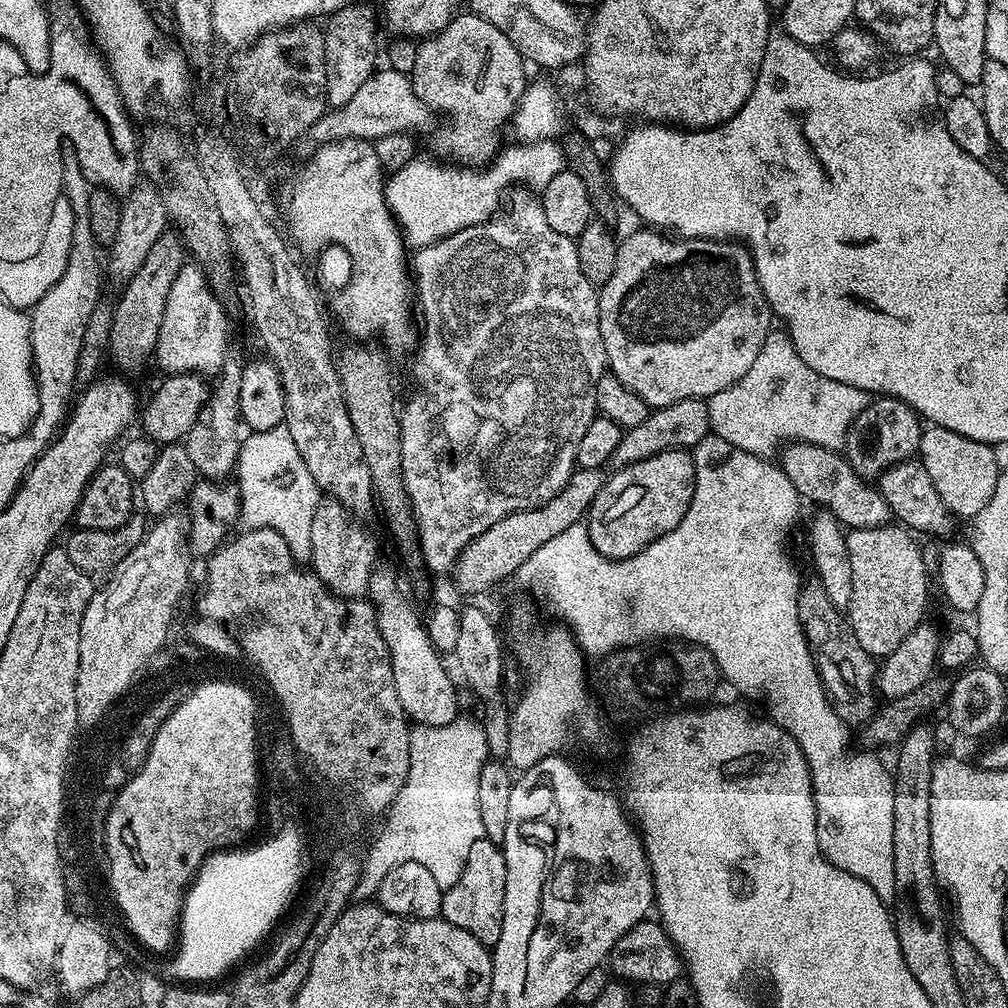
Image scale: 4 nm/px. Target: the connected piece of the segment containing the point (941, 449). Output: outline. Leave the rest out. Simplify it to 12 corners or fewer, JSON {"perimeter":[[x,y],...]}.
{"perimeter":[[936,425],[918,459],[949,513],[970,520],[994,494],[988,444]]}

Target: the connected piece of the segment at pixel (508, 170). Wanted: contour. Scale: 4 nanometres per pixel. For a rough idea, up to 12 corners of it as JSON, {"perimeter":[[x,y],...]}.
{"perimeter":[[556,140],[481,168],[408,160],[384,185],[405,245],[485,224],[565,171]]}

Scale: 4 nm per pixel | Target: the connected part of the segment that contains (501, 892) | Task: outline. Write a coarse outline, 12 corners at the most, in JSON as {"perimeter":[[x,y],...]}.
{"perimeter":[[483,839],[444,889],[440,916],[495,949],[506,902],[504,849]]}

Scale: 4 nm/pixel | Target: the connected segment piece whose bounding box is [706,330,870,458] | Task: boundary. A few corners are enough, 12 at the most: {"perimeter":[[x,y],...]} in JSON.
{"perimeter":[[773,330],[707,397],[708,427],[768,458],[843,449],[870,396],[810,370]]}

